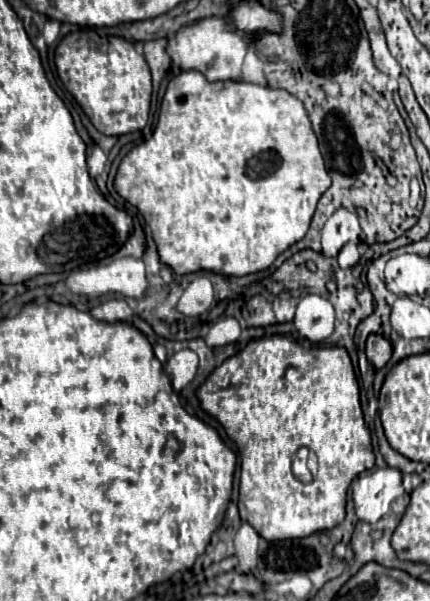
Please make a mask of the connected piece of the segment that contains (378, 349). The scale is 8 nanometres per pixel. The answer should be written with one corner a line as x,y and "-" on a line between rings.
370,334
366,340
365,354
375,368
383,368
391,358
393,348
387,338
379,334

